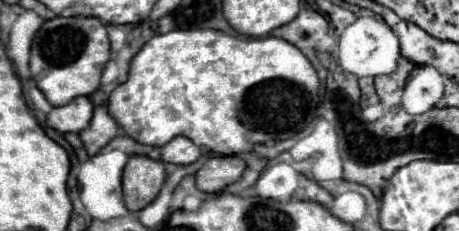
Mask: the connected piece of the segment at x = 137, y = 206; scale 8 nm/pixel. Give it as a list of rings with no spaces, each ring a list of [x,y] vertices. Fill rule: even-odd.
[[[130,156],[122,174],[126,208],[138,212],[148,206],[158,196],[164,180],[166,170],[160,160],[152,160],[148,156]]]

